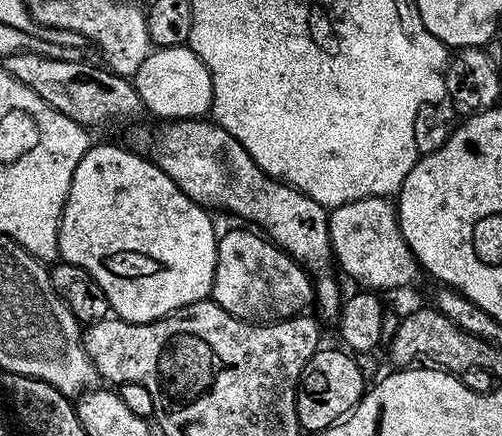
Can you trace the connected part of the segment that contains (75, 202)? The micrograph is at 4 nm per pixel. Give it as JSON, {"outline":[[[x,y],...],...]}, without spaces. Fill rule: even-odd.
{"outline":[[[119,144],[93,145],[74,176],[74,184],[70,188],[70,196],[64,209],[64,218],[60,222],[60,258],[69,266],[85,270],[100,285],[108,301],[109,311],[119,321],[128,322],[132,326],[152,326],[156,322],[163,322],[166,318],[187,311],[188,307],[205,301],[213,293],[216,285],[216,263],[220,261],[220,248],[212,218],[213,215],[209,211],[194,200],[190,200],[190,196],[186,196],[186,192],[182,192],[182,188],[178,188],[178,184],[174,184],[174,180],[170,180],[170,176],[166,176],[166,172],[162,172],[162,168],[158,168],[154,163],[131,154]]]}

